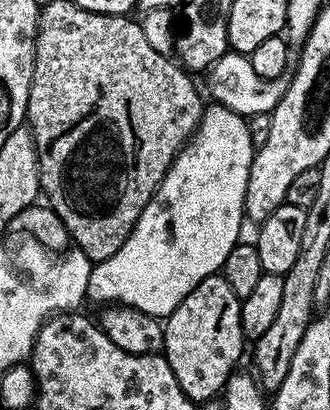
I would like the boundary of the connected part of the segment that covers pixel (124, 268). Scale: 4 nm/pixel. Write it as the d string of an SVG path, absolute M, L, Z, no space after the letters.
M209 103L200 116L200 124L193 132L191 141L174 158L156 195L150 198L146 210L142 210L126 242L122 242L120 249L110 258L93 263L87 299L108 300L104 302L124 304L157 318L167 318L184 301L186 294L198 286L198 282L217 275L223 269L226 254L230 254L241 239L240 223L246 220L244 199L253 155L248 120L226 106Z

